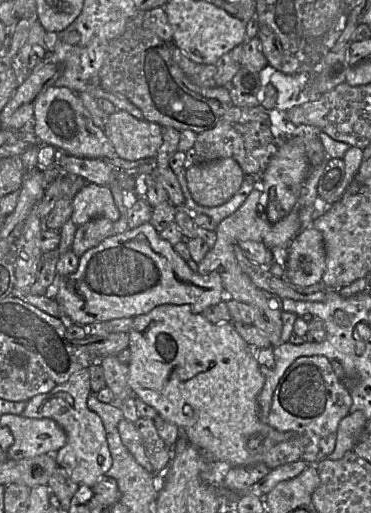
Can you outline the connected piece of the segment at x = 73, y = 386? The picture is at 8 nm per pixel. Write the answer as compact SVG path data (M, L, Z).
M82 369L50 392L36 395L28 400L22 413L22 416L27 418L52 419L63 428L67 442L55 453L56 462L59 467L67 471L74 482L89 488L105 477L113 463L102 420L88 408L87 401L90 394L92 394L90 374L88 369Z

